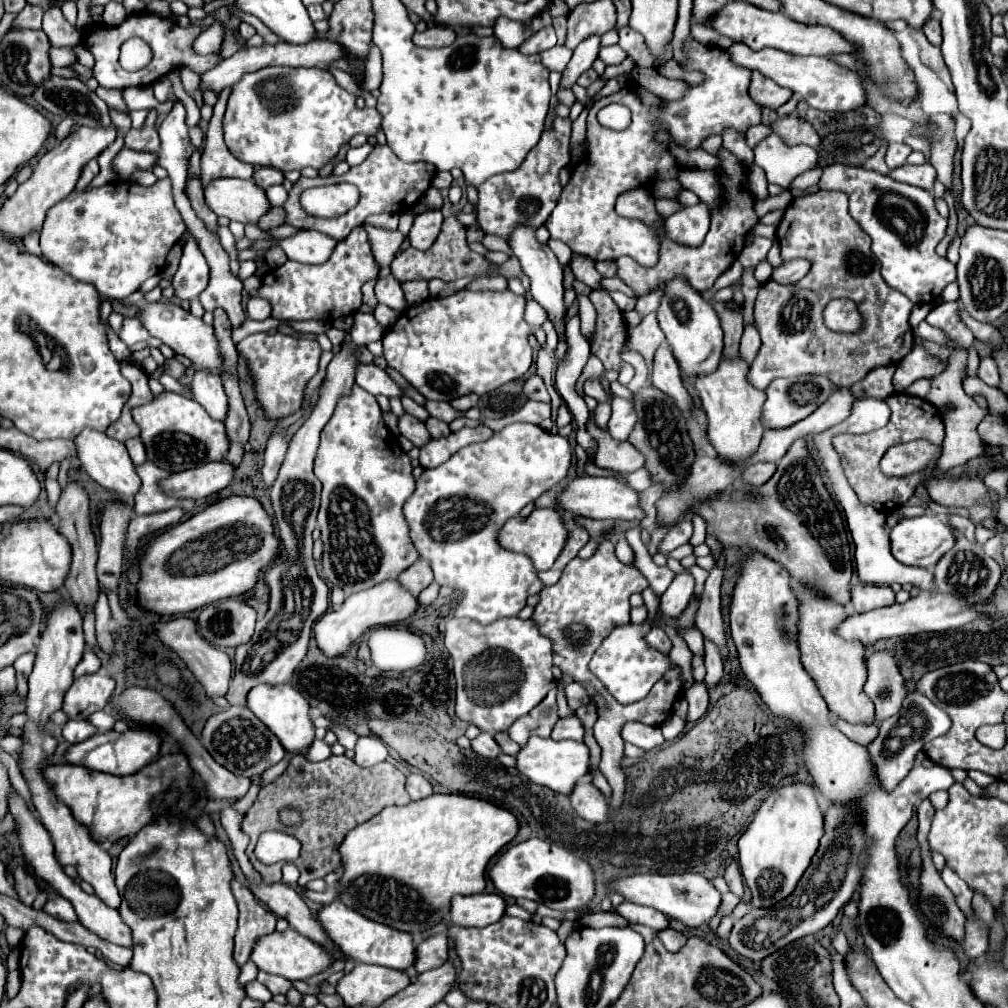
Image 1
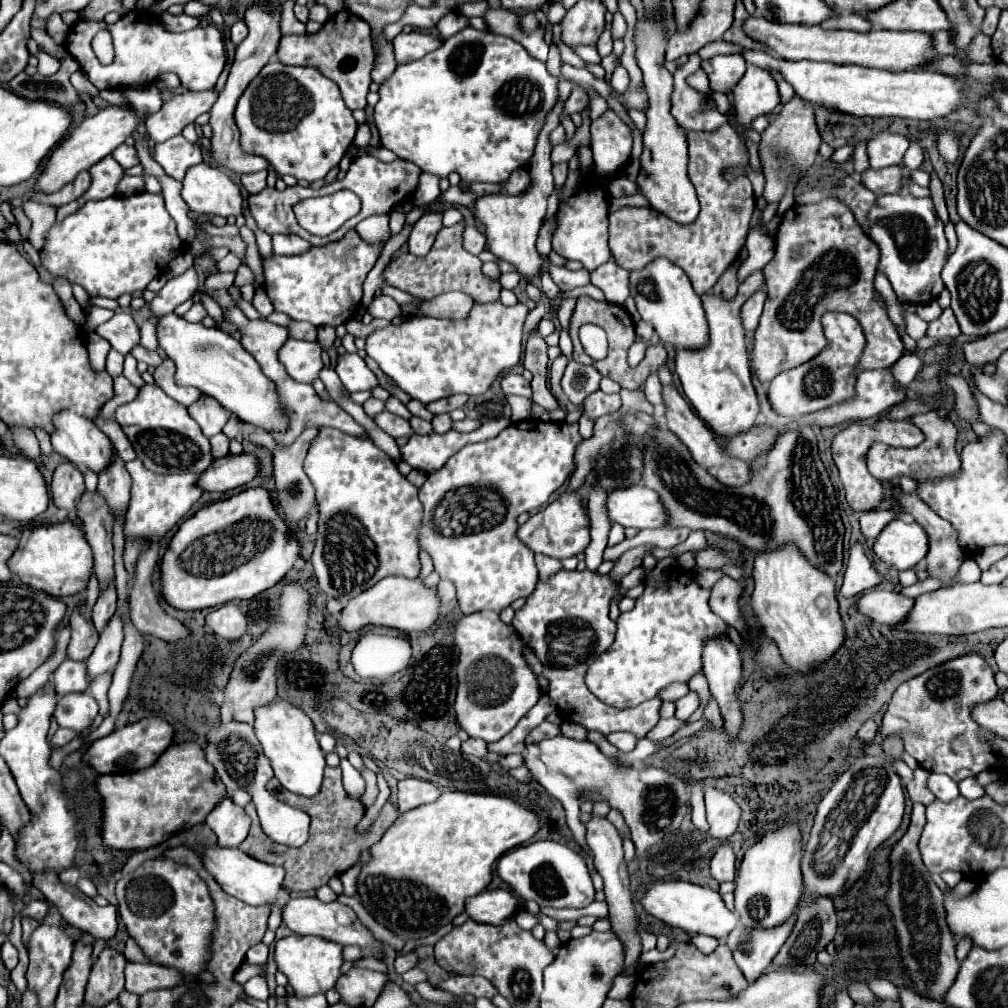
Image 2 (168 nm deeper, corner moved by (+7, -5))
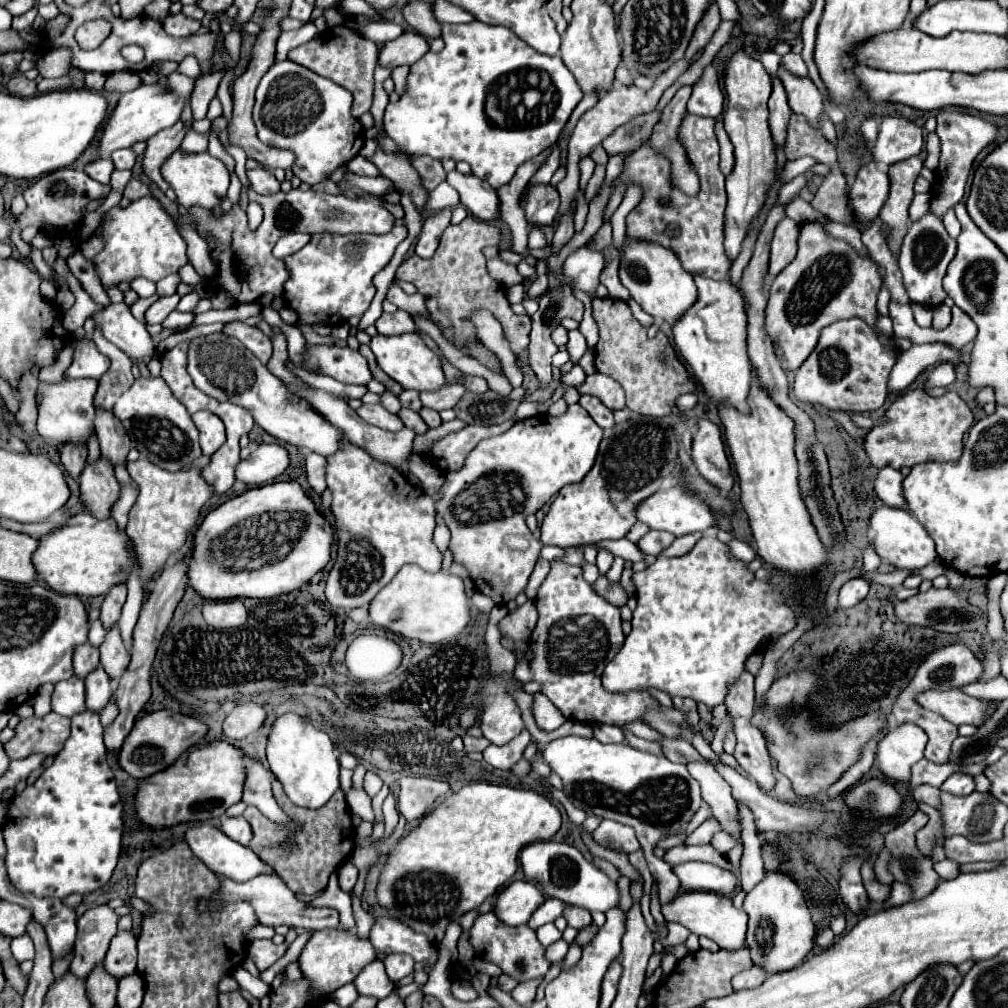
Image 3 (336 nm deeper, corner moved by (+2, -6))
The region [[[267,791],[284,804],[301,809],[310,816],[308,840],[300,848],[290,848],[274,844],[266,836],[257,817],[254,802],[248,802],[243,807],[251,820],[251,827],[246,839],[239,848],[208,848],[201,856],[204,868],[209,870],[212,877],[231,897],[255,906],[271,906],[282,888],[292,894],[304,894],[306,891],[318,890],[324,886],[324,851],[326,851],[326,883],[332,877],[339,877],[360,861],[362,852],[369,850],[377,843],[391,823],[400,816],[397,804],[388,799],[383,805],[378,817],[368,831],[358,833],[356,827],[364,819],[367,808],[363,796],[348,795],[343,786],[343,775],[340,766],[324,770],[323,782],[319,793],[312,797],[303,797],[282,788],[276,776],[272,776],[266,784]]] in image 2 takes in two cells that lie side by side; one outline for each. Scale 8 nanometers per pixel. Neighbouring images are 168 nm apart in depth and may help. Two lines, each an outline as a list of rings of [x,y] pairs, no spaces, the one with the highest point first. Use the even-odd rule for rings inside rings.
[[[327,766],[325,768],[320,791],[312,797],[299,796],[286,788],[282,788],[276,776],[271,777],[266,784],[266,789],[274,798],[277,798],[284,804],[291,805],[291,807],[301,809],[310,816],[311,823],[309,825],[308,840],[300,848],[274,844],[261,829],[254,802],[248,802],[243,809],[250,817],[251,827],[239,849],[242,852],[246,852],[253,859],[263,861],[263,863],[268,863],[269,865],[283,867],[285,869],[285,877],[282,887],[291,891],[292,894],[304,894],[306,891],[311,889],[318,890],[319,887],[324,886],[324,861],[322,861],[324,859],[324,851],[326,851],[326,883],[328,883],[330,878],[339,877],[345,871],[357,865],[362,852],[369,850],[374,843],[377,843],[391,823],[400,816],[397,804],[388,799],[368,831],[358,833],[356,827],[358,827],[358,823],[366,815],[366,804],[363,796],[351,796],[344,790],[340,766]]]
[[[216,846],[215,848],[208,848],[201,856],[204,868],[209,870],[223,891],[231,897],[236,897],[250,905],[271,906],[275,903],[280,890],[283,888],[282,884],[285,877],[283,867],[269,865],[263,863],[263,861],[253,859],[237,847],[222,848]]]

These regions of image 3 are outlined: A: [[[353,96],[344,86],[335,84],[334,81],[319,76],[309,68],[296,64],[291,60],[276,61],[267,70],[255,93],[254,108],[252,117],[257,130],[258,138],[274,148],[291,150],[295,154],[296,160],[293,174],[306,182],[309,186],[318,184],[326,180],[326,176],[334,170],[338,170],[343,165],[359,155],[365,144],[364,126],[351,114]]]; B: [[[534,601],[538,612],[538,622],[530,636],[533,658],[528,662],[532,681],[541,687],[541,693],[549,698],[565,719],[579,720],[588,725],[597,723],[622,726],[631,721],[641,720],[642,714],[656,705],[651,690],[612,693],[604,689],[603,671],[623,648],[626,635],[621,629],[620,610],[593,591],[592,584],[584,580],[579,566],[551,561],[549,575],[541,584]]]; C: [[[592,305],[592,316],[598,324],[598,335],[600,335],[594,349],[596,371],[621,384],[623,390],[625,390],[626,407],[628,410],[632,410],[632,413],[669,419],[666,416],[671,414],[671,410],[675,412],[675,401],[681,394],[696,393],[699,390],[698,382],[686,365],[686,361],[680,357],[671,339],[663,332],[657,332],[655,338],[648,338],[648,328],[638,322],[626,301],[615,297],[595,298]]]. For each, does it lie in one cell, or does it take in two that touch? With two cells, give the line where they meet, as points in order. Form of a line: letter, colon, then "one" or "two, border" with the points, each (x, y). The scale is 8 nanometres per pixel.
A: one
B: one
C: one

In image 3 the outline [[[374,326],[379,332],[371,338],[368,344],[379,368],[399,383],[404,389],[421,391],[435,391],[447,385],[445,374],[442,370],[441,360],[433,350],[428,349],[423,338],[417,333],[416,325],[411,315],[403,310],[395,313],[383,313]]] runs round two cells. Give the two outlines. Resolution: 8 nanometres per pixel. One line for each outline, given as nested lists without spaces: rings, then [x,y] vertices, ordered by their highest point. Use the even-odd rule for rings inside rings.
[[[397,310],[395,313],[383,313],[376,322],[374,322],[378,334],[392,336],[406,333],[415,333],[416,325],[411,315],[403,310]]]
[[[406,333],[392,336],[377,334],[371,338],[368,345],[373,351],[379,368],[404,389],[418,390],[420,393],[440,390],[443,385],[447,385],[438,354],[428,349],[419,334]]]

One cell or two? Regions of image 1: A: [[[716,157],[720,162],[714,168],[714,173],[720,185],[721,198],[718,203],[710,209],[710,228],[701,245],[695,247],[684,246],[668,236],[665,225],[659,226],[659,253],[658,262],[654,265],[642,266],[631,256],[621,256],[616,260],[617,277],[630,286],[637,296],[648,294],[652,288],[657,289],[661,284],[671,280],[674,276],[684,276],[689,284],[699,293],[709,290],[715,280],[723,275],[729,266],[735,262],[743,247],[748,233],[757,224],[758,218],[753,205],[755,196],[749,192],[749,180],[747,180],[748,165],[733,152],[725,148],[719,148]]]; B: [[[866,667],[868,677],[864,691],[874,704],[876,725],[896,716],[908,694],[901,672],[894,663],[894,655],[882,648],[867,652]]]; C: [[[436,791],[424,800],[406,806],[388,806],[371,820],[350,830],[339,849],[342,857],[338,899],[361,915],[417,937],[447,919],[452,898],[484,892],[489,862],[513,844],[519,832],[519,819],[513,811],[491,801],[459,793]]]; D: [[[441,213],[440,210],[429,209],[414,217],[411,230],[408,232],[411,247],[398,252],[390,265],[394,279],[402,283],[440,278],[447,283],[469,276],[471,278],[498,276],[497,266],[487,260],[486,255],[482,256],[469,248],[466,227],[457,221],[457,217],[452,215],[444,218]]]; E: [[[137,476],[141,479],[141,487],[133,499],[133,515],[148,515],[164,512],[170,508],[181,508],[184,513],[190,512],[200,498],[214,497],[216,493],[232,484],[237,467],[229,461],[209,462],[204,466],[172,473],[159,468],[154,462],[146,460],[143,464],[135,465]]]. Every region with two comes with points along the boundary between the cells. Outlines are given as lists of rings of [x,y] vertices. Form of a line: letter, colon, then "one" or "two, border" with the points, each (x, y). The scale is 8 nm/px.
A: one
B: one
C: one
D: two, border (444, 218), (440, 231), (427, 249), (421, 250), (411, 247)
E: two, border (172, 474), (165, 477), (159, 483), (162, 489), (176, 497), (191, 497), (196, 500)

